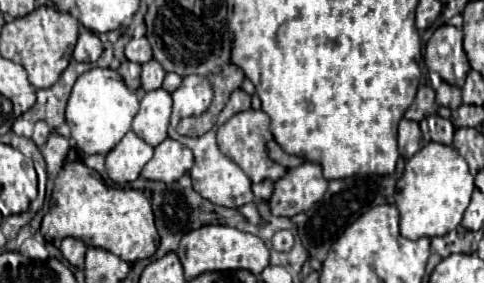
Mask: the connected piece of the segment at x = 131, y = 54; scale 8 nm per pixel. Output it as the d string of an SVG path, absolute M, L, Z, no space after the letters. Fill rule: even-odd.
M133 38L127 46L125 46L125 56L127 60L131 62L137 62L137 64L145 64L151 60L151 46L145 38Z

